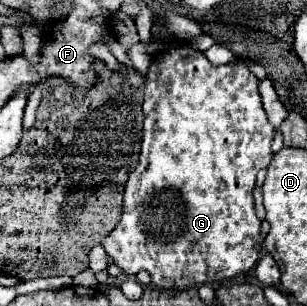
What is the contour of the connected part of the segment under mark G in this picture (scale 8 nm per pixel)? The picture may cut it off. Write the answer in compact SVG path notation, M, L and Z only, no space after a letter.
M178 45L170 51L158 53L152 57L152 65L148 69L148 79L146 79L146 91L144 91L144 141L142 141L142 151L140 151L140 161L136 169L130 173L124 189L124 207L122 215L118 219L118 227L112 229L112 233L102 241L102 247L106 253L112 257L112 261L126 273L138 273L138 271L148 271L152 275L152 283L160 289L184 289L184 287L194 287L206 281L224 281L230 277L236 277L240 273L248 273L256 261L260 259L260 253L254 253L256 239L260 235L260 219L254 213L254 183L256 183L256 173L260 169L266 169L270 159L272 159L272 137L274 137L274 127L266 119L266 113L262 109L262 99L258 93L258 77L250 71L250 61L248 59L236 59L226 65L212 65L206 55L192 45Z

